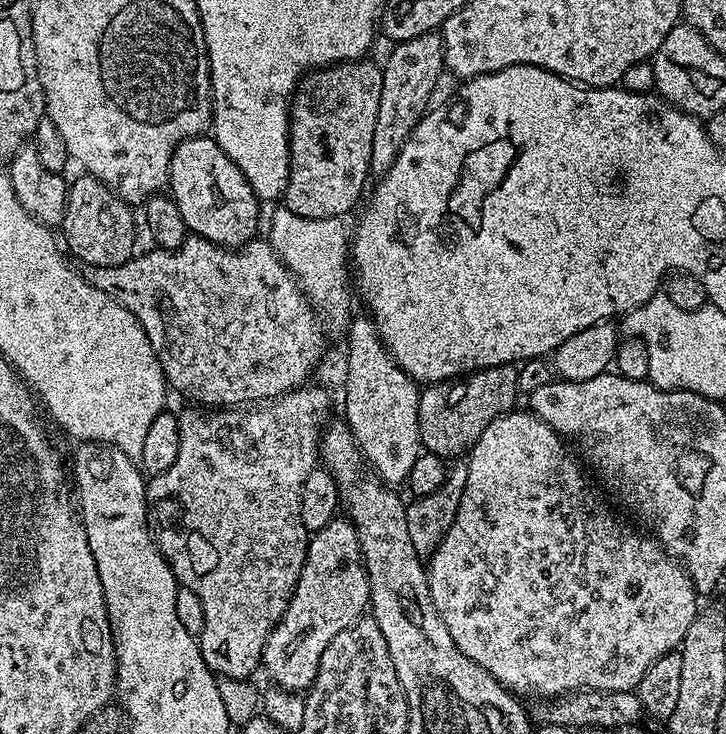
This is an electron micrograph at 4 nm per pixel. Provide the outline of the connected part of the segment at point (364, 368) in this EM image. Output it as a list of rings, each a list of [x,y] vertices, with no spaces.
[[[371,315],[351,321],[348,335],[348,377],[344,380],[343,419],[354,434],[367,467],[389,486],[403,485],[410,466],[419,458],[422,445],[418,430],[418,406],[421,389],[407,376],[380,340]]]

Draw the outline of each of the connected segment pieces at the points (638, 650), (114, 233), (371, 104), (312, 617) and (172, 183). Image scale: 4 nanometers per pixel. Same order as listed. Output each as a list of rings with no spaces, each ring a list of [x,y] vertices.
[[[513,410],[494,418],[494,422],[482,430],[482,438],[478,438],[476,447],[467,457],[466,490],[462,490],[458,514],[454,514],[450,530],[446,530],[442,542],[433,550],[426,564],[432,601],[442,622],[446,622],[446,630],[450,630],[450,638],[454,638],[454,646],[458,646],[466,658],[486,669],[517,697],[555,698],[563,696],[565,692],[579,692],[585,688],[595,692],[631,692],[636,689],[638,682],[642,682],[642,674],[646,674],[650,662],[658,662],[662,654],[677,651],[683,644],[698,615],[698,593],[683,564],[669,556],[651,535],[643,536],[630,525],[623,524],[596,497],[583,470],[572,461],[564,437],[546,426],[546,422],[539,420],[531,410],[520,411]]]
[[[80,174],[68,185],[68,201],[66,202],[66,214],[62,225],[64,232],[63,243],[68,243],[67,251],[77,256],[80,264],[93,264],[94,266],[118,266],[122,262],[131,260],[136,248],[136,220],[132,217],[133,209],[125,204],[112,189],[106,187],[101,180],[87,174]]]
[[[361,58],[315,69],[301,79],[288,113],[290,170],[282,197],[283,207],[302,218],[344,218],[356,203],[361,203],[364,183],[370,180],[370,146],[374,146],[374,121],[382,98],[383,73],[383,67],[372,58]]]
[[[333,518],[322,530],[311,533],[306,562],[294,594],[276,629],[268,635],[262,668],[272,675],[271,683],[291,694],[311,688],[326,646],[330,646],[342,630],[361,619],[369,608],[370,582],[358,534],[351,520]]]
[[[211,135],[191,136],[177,146],[168,171],[168,188],[191,235],[201,236],[229,250],[241,248],[257,235],[261,201],[256,199],[242,170],[226,158]]]

